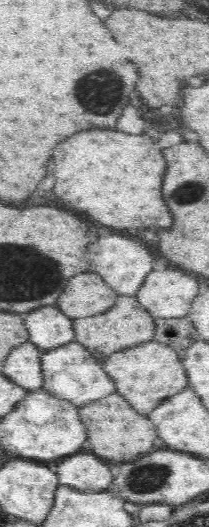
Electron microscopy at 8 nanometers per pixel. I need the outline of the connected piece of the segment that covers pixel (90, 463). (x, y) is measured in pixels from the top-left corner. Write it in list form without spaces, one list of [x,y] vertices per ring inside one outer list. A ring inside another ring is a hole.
[[[73,454],[55,470],[59,484],[80,491],[103,491],[113,482],[109,466],[93,454]]]

